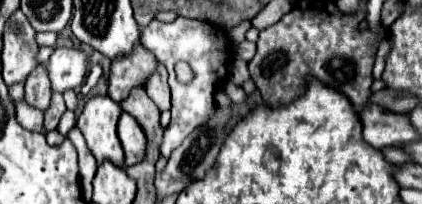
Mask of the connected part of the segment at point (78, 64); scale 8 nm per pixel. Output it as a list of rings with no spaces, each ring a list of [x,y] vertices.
[[[56,46],[48,60],[48,74],[52,90],[64,92],[84,82],[88,72],[88,54],[76,46]]]

